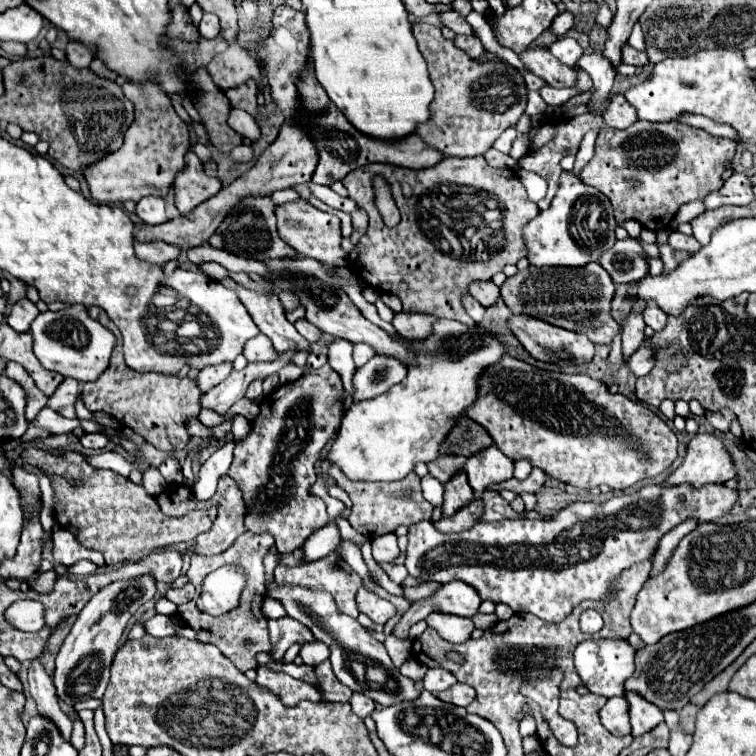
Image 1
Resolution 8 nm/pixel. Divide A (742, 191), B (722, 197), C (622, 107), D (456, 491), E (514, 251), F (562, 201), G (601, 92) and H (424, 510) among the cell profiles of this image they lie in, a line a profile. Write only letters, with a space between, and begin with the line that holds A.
A B
C
D
E
F
G
H

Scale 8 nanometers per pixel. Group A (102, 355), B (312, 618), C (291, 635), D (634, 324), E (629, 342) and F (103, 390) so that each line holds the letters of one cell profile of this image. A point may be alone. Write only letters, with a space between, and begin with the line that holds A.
A
B
C
D E
F

